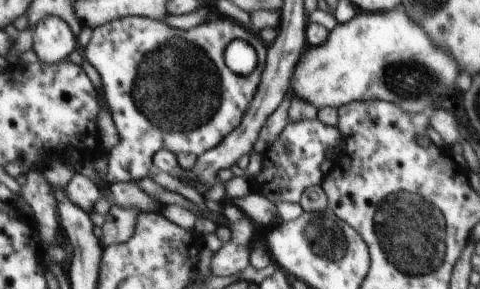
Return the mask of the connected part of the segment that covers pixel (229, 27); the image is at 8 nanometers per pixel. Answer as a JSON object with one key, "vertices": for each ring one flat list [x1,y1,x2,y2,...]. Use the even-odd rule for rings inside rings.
{"vertices":[[128,16,106,22,93,29,84,56,96,69,108,109,119,136,119,142,108,150,106,180,109,185,118,182,136,182,149,177,152,172,152,156,166,148,174,155,180,152,201,157,215,149,243,124,244,114,258,90,267,58,267,45,258,34,248,30,234,19,221,16,189,30,170,28,160,20,142,16],[241,39,254,48,257,66,248,76,234,74,224,64,224,50,232,40]]}

